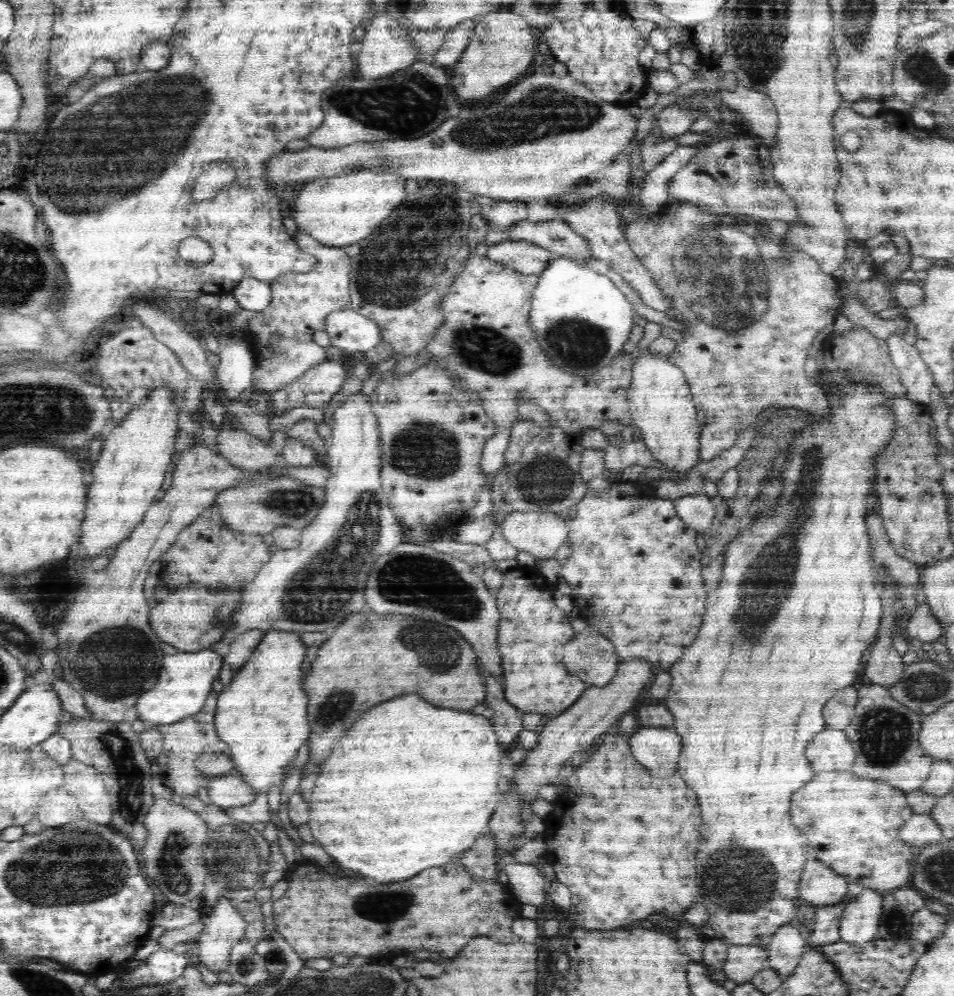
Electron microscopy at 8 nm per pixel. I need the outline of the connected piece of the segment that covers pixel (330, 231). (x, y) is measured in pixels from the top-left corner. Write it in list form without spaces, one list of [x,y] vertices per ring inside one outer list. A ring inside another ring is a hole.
[[[370,168],[324,178],[322,186],[316,179],[297,188],[295,198],[291,201],[291,216],[300,228],[299,232],[314,236],[326,246],[354,244],[370,236],[372,230],[392,214],[392,210],[404,198],[406,181],[392,171],[374,171]]]

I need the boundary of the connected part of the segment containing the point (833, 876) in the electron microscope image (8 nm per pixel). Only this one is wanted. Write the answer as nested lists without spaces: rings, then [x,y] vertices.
[[[810,860],[799,880],[799,898],[816,908],[836,904],[847,896],[848,883],[829,866]]]

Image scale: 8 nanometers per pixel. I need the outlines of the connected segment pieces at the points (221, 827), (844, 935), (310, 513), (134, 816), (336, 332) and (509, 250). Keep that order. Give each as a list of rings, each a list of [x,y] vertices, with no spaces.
[[[197,796],[184,797],[176,798],[176,801],[188,810],[200,814],[207,826],[207,840],[202,859],[206,875],[202,905],[208,910],[218,904],[218,898],[228,898],[233,906],[243,913],[243,919],[247,922],[245,939],[255,947],[266,938],[265,918],[260,909],[261,904],[256,903],[255,892],[264,887],[262,869],[271,855],[270,843],[252,824],[234,820],[222,807],[206,805]]]
[[[865,888],[844,907],[839,920],[840,941],[854,944],[876,939],[884,895]]]
[[[276,477],[259,483],[240,483],[235,487],[221,490],[216,497],[222,522],[232,531],[246,535],[262,535],[267,538],[278,527],[304,530],[312,522],[324,504],[325,492],[322,488],[310,486],[292,477]]]
[[[72,717],[68,723],[59,723],[56,732],[70,741],[72,759],[97,768],[100,772],[113,810],[110,826],[139,845],[144,842],[148,836],[144,820],[148,810],[155,804],[156,796],[152,793],[152,763],[145,755],[139,733],[132,729],[132,723]]]
[[[351,308],[332,312],[327,317],[324,330],[330,337],[330,345],[345,350],[348,354],[355,352],[365,353],[382,342],[382,329],[376,326],[376,322],[370,320],[370,318],[364,318]]]
[[[504,240],[488,246],[485,256],[503,264],[510,270],[522,274],[535,274],[536,276],[542,274],[544,268],[555,259],[552,251],[524,240]]]

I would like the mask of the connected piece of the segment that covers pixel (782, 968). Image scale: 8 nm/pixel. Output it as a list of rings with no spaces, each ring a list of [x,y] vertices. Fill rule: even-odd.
[[[792,924],[782,925],[768,944],[770,969],[786,978],[798,966],[807,944],[800,935],[801,929]]]

